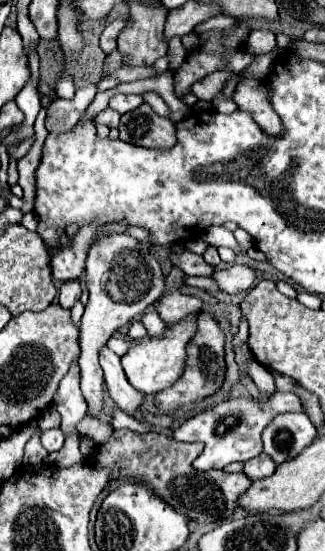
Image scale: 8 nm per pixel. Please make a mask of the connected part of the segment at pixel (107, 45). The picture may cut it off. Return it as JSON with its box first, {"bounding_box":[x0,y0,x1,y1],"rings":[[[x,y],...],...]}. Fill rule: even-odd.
{"bounding_box":[100,21,124,55],"rings":[[[112,21],[110,25],[106,25],[106,29],[102,31],[102,35],[100,35],[100,47],[102,47],[102,51],[108,55],[108,53],[112,53],[114,49],[116,49],[116,37],[118,37],[118,33],[124,29],[124,21]]]}

